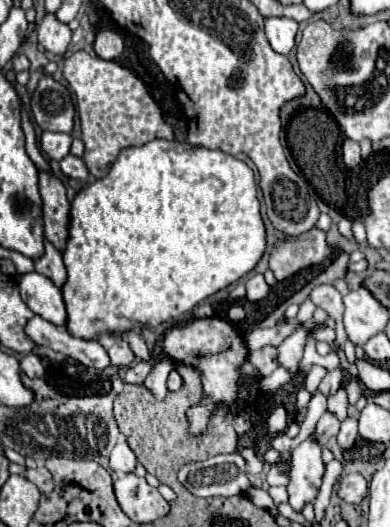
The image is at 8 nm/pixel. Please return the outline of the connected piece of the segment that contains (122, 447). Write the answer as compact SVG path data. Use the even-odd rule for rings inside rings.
M121 435L117 445L111 451L111 469L113 471L135 471L135 453L127 445L127 439Z

